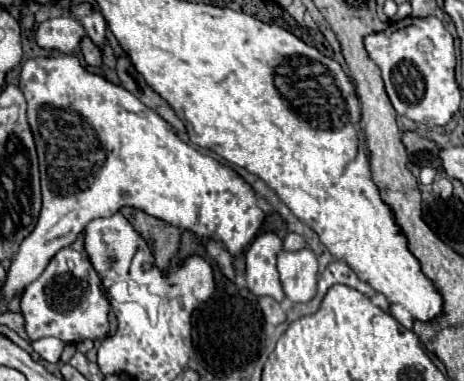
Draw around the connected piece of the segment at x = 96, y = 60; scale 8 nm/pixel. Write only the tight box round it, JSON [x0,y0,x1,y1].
[81,38,103,66]

